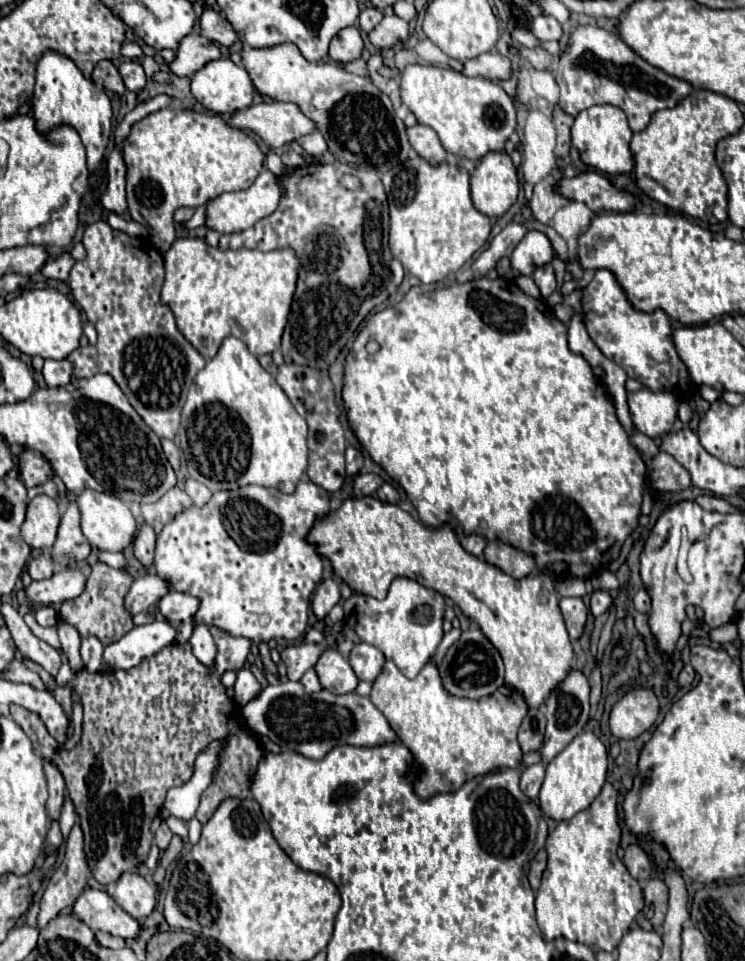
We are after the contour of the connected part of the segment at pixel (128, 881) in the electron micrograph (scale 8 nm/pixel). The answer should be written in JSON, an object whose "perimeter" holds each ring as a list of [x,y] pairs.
{"perimeter":[[[123,873],[117,881],[117,889],[113,893],[113,899],[119,907],[123,907],[131,917],[145,919],[151,915],[151,911],[157,905],[155,899],[155,885],[147,883],[137,873]]]}

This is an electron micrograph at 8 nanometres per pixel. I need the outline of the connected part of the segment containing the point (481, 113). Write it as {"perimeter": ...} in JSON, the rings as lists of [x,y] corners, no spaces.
{"perimeter":[[[407,65],[401,77],[401,99],[413,111],[421,125],[429,125],[441,139],[447,153],[467,157],[471,161],[481,159],[489,151],[503,151],[503,143],[511,137],[517,127],[515,107],[511,97],[493,81],[483,77],[467,77],[459,71],[433,65]]]}

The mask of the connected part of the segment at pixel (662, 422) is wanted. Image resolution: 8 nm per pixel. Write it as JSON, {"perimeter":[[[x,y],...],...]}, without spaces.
{"perimeter":[[[639,389],[629,393],[627,403],[633,425],[647,437],[655,439],[667,435],[673,429],[673,423],[677,419],[677,405],[679,405],[675,395]]]}

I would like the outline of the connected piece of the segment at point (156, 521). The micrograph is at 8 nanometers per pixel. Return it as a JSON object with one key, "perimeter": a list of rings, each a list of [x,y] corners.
{"perimeter":[[[173,487],[169,493],[165,493],[159,501],[155,503],[145,503],[141,505],[141,517],[147,525],[155,529],[155,533],[161,533],[161,529],[175,519],[181,511],[189,509],[193,505],[191,497],[181,491],[179,487]]]}

